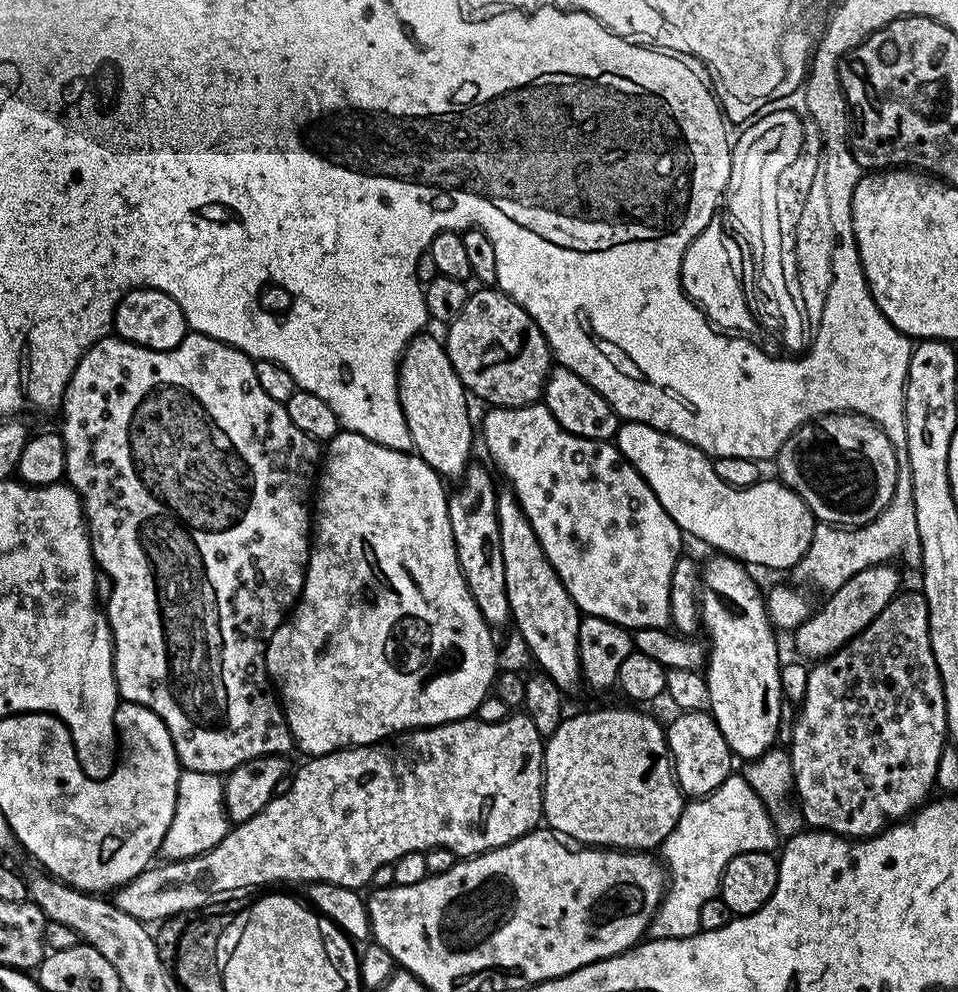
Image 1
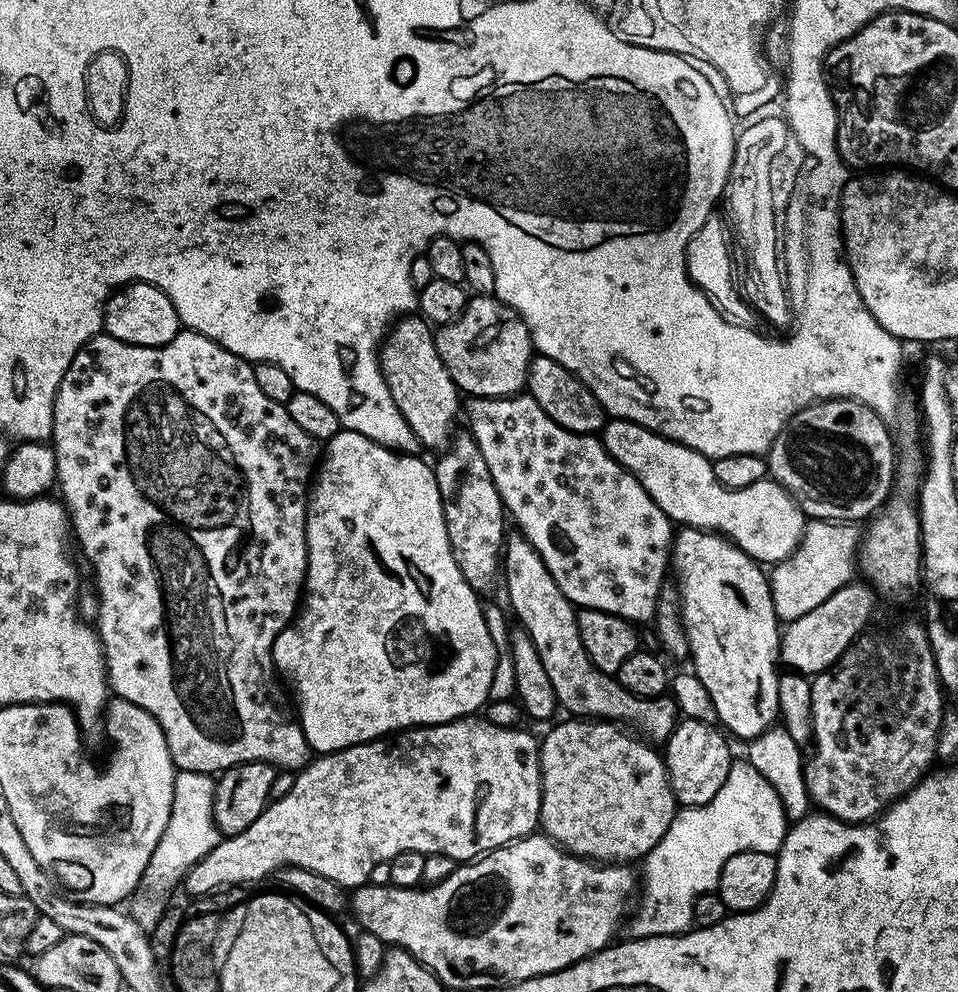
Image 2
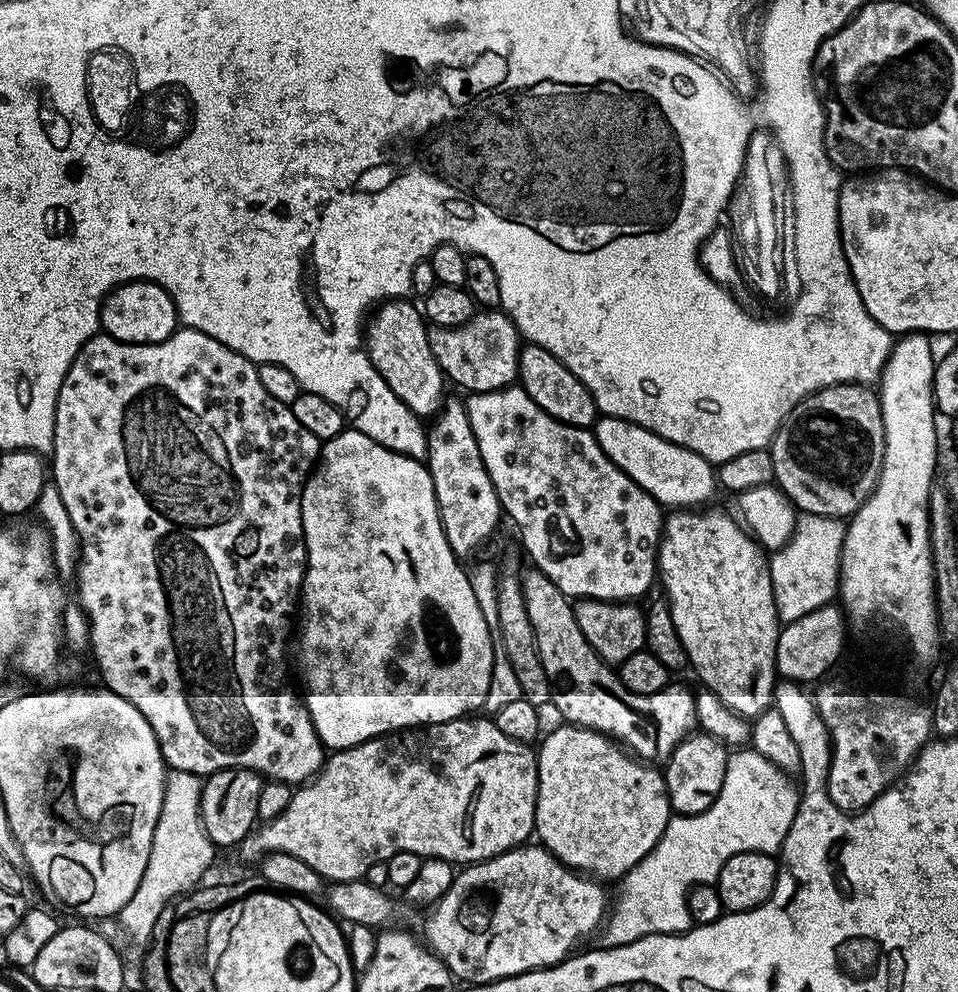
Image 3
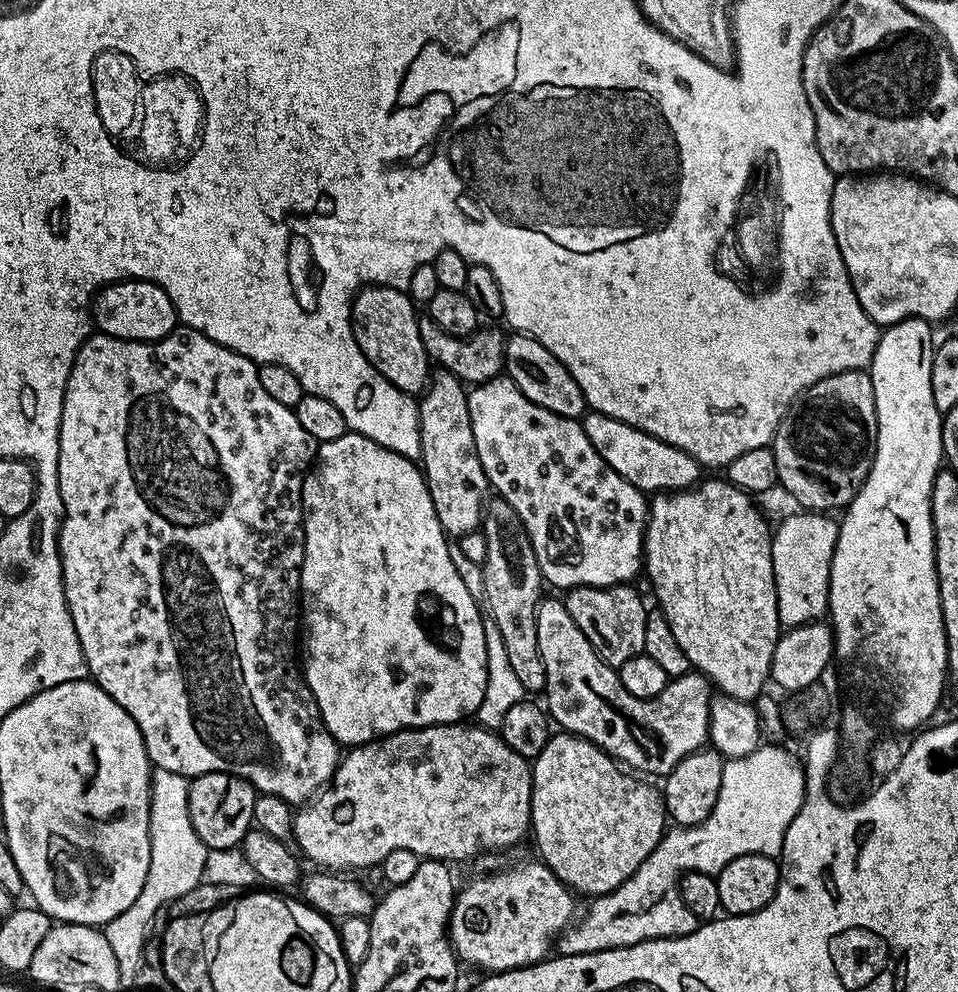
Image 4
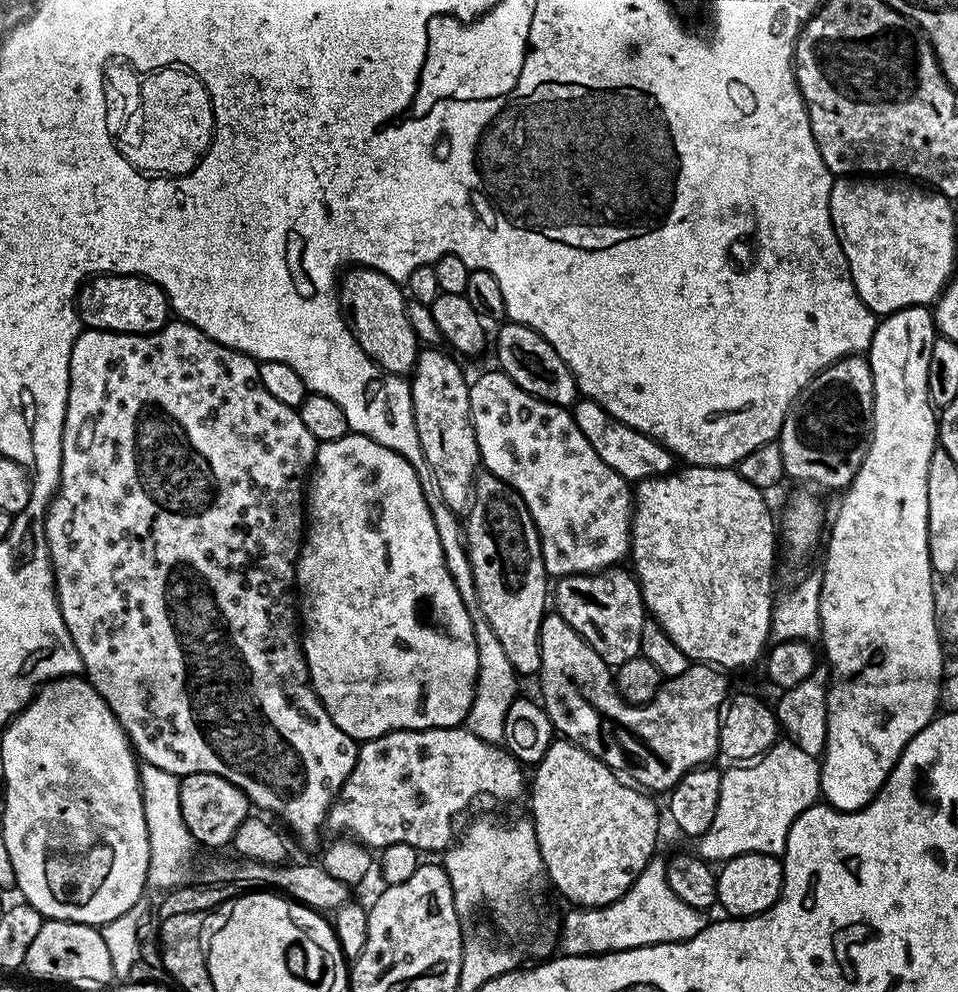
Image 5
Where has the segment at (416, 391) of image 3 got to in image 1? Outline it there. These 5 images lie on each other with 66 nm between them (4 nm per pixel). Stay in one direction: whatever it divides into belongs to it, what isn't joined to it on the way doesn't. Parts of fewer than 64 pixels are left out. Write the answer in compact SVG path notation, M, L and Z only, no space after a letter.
M421 334L404 348L398 369L400 405L410 430L415 455L420 456L441 477L459 477L470 463L472 452L472 420L468 417L469 393L465 392L443 343Z

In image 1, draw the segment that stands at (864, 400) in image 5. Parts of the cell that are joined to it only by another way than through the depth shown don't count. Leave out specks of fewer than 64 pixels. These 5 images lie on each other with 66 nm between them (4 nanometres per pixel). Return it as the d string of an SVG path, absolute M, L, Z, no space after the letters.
M832 412L828 416L817 416L816 419L803 424L801 428L794 430L794 434L790 434L790 438L786 438L786 442L782 442L782 446L775 454L774 463L776 463L777 470L780 471L780 476L778 475L779 483L786 485L791 492L798 493L802 498L802 502L806 502L806 506L817 521L833 526L860 528L872 520L877 520L882 514L882 510L886 510L886 506L892 501L892 495L896 493L897 466L894 446L890 442L890 438L886 438L884 431L875 422L865 416L859 416L857 412Z

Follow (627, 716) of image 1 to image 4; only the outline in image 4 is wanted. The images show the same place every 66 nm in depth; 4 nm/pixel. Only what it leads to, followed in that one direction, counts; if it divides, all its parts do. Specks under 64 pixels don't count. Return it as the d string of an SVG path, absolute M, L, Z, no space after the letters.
M560 730L557 733L557 736L556 733L549 735L546 746L539 756L531 761L530 832L533 837L536 835L539 859L564 885L572 889L573 893L581 897L588 896L587 898L607 896L615 888L621 888L626 878L630 878L634 870L638 870L638 866L642 866L642 862L650 858L650 854L664 837L664 797L659 787L651 788L647 779L637 778L631 771L625 770L598 745L591 744L581 736L574 736L571 732Z

